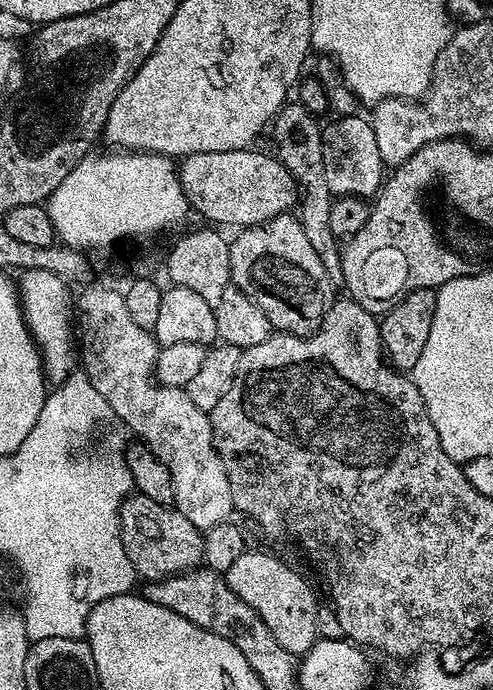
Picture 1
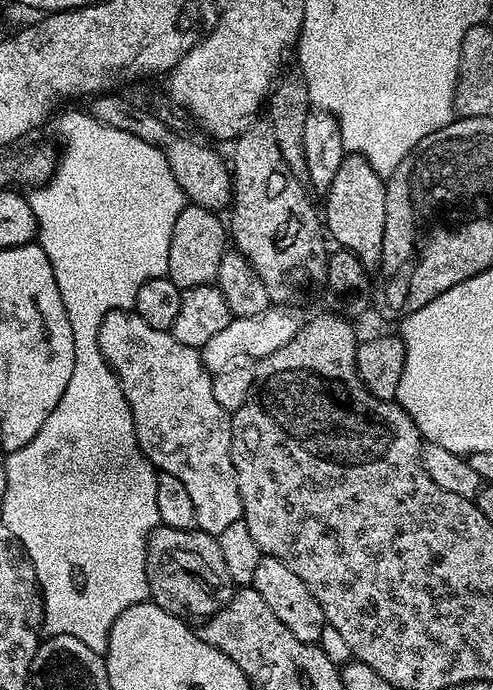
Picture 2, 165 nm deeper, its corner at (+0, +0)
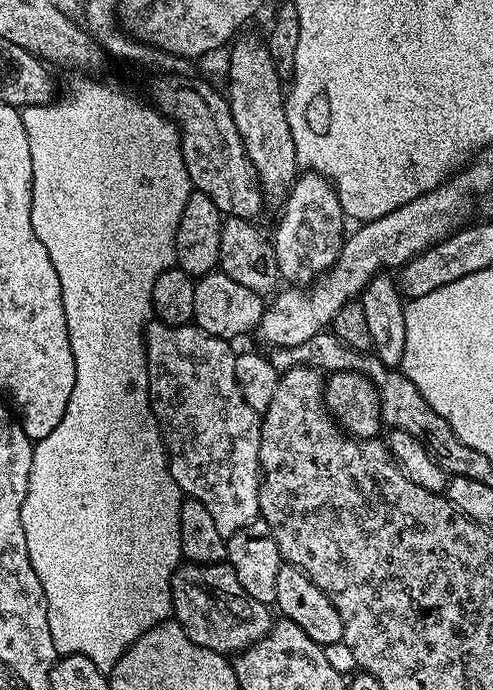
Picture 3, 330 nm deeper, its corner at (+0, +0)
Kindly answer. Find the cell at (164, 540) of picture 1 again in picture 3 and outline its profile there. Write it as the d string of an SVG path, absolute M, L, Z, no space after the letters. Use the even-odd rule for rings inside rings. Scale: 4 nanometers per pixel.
M181 563L172 576L172 616L175 623L186 630L186 634L195 644L209 648L221 654L239 654L245 648L257 644L267 632L272 629L274 616L271 616L269 605L258 602L242 590L242 582L234 574L227 563L219 564L189 564Z

